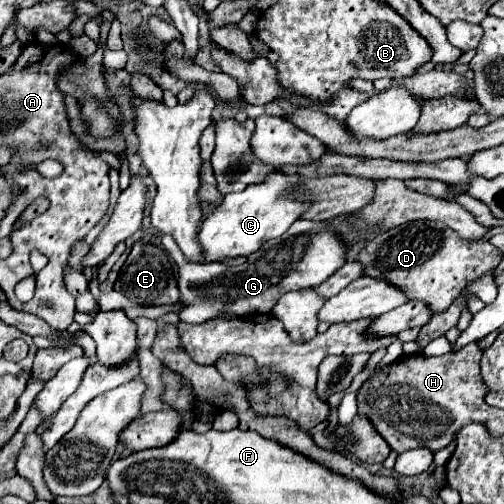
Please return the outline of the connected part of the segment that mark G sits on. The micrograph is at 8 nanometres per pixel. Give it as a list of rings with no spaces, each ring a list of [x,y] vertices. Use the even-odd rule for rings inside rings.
[[[297,220],[295,224],[291,224],[291,228],[271,240],[265,242],[255,254],[249,254],[247,262],[241,266],[225,266],[221,262],[211,262],[211,264],[191,264],[183,260],[183,254],[179,250],[179,246],[175,244],[172,236],[168,234],[158,233],[164,248],[171,254],[171,258],[179,264],[179,290],[181,290],[181,304],[185,306],[181,310],[181,320],[183,322],[205,322],[209,318],[217,318],[217,312],[229,312],[229,314],[267,314],[273,304],[279,300],[281,294],[289,292],[289,290],[301,290],[301,288],[309,288],[309,286],[319,286],[319,282],[327,280],[331,274],[335,274],[335,270],[339,270],[339,266],[343,266],[347,262],[347,252],[351,250],[351,246],[345,242],[345,238],[335,232],[331,228],[329,222],[311,222],[311,220]]]

